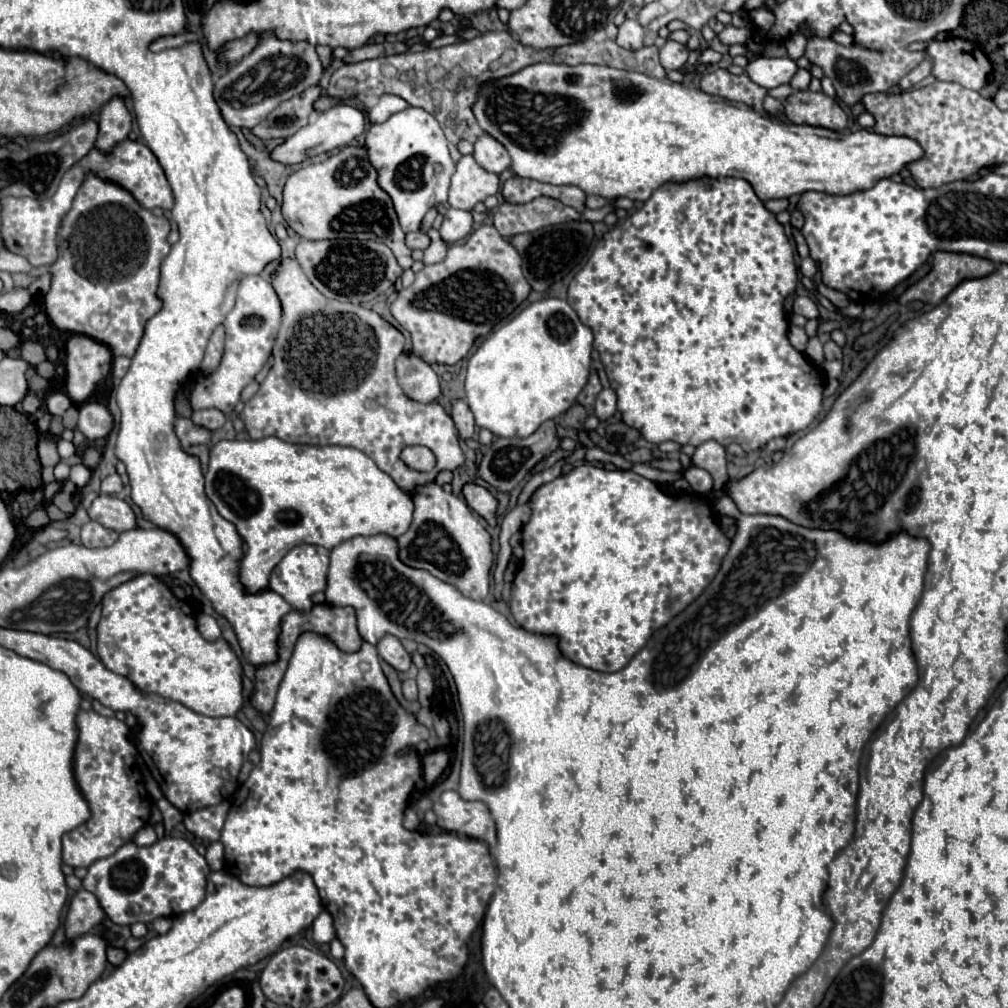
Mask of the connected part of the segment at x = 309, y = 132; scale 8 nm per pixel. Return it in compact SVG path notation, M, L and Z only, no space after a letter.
M335 105L331 109L327 109L325 113L319 113L317 119L309 125L305 125L303 129L299 129L295 135L291 135L287 141L275 145L269 153L269 157L277 163L283 165L299 165L311 157L317 157L321 153L333 151L337 147L345 147L351 141L355 141L361 133L365 131L365 115L349 105Z

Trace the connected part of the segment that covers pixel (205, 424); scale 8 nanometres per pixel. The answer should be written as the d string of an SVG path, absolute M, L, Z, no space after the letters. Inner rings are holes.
M201 409L201 411L193 411L191 421L207 431L217 431L225 423L225 415L219 409Z

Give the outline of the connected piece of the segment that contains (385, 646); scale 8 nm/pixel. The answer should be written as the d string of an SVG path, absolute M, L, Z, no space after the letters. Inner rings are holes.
M391 635L383 637L379 641L379 645L377 645L377 651L379 651L379 655L393 669L397 669L397 671L409 671L409 667L411 667L411 655L403 649L403 645L401 645L401 641L397 637L391 637Z

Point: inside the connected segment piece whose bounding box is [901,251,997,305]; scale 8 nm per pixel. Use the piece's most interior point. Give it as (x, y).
(948, 269)

